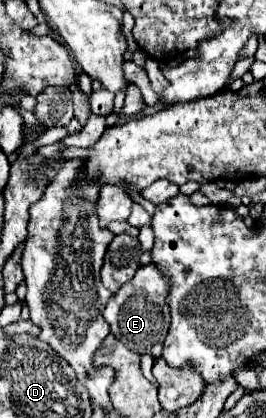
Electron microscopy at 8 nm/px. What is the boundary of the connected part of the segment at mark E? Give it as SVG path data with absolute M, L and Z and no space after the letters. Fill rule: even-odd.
M146 265L136 271L132 281L124 283L108 301L104 309L104 319L110 325L110 333L120 339L130 351L134 353L148 353L152 357L160 357L164 337L168 335L170 325L170 309L166 305L168 295L168 281L160 277L156 265Z

